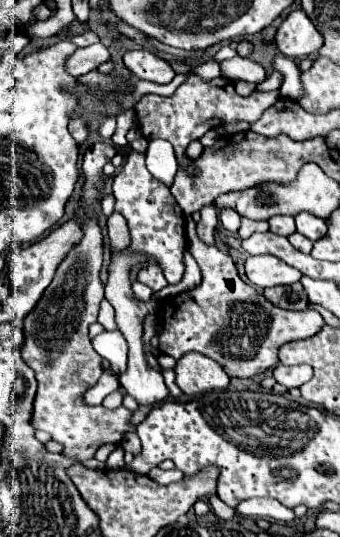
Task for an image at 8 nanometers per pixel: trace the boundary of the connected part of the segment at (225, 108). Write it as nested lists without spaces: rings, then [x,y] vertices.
[[[190,75],[188,81],[184,81],[170,97],[160,97],[160,95],[144,95],[134,111],[140,123],[140,131],[142,135],[150,141],[150,139],[166,139],[172,143],[178,163],[186,165],[186,147],[188,143],[200,139],[206,131],[216,129],[224,123],[230,121],[248,121],[254,123],[262,117],[262,113],[272,107],[272,103],[276,103],[280,99],[280,91],[270,91],[270,93],[258,93],[254,91],[248,97],[242,97],[234,91],[234,83],[226,81],[224,77],[212,79],[212,81],[202,81],[196,75]]]

